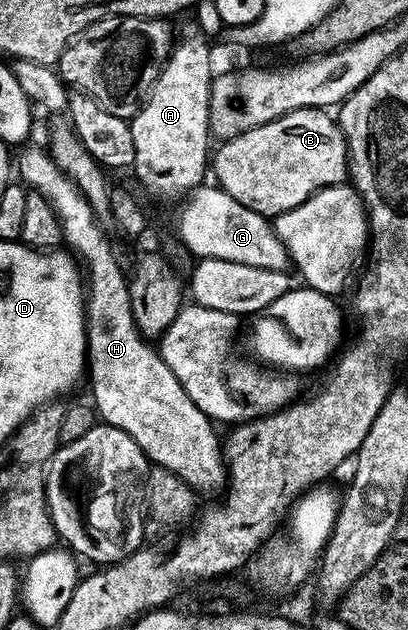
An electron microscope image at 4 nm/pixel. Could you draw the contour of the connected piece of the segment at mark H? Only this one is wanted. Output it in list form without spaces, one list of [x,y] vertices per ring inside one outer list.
[[[27,146],[22,156],[17,156],[16,159],[16,171],[18,171],[22,176],[20,176],[21,182],[25,184],[27,188],[39,191],[40,194],[50,202],[52,209],[58,214],[58,220],[62,226],[62,238],[64,240],[65,246],[69,248],[71,252],[80,260],[81,266],[84,268],[84,298],[86,300],[86,358],[88,360],[88,383],[90,379],[90,391],[94,394],[94,399],[92,398],[92,406],[96,412],[97,418],[108,424],[110,427],[118,427],[124,433],[128,433],[128,437],[132,437],[132,441],[136,441],[136,445],[140,445],[142,454],[146,456],[147,460],[151,464],[168,469],[172,473],[176,473],[180,478],[184,480],[189,487],[193,487],[195,492],[202,493],[202,491],[214,491],[218,486],[221,488],[223,484],[227,482],[228,471],[224,466],[224,451],[220,446],[220,435],[218,435],[214,430],[216,430],[215,424],[210,418],[192,401],[192,397],[188,397],[188,393],[184,393],[184,385],[180,385],[180,381],[176,381],[176,373],[172,373],[172,369],[168,369],[168,365],[162,360],[161,355],[158,354],[157,350],[147,340],[143,339],[142,334],[136,329],[136,323],[132,317],[132,305],[130,304],[130,284],[128,282],[127,272],[124,270],[122,272],[122,267],[118,264],[118,259],[114,256],[114,251],[110,248],[110,243],[106,240],[106,235],[102,232],[102,227],[100,224],[99,216],[94,214],[92,208],[90,208],[90,203],[82,196],[82,192],[78,190],[78,186],[65,175],[62,170],[54,164],[54,159],[51,157],[49,150],[43,149],[42,151],[38,147]]]

